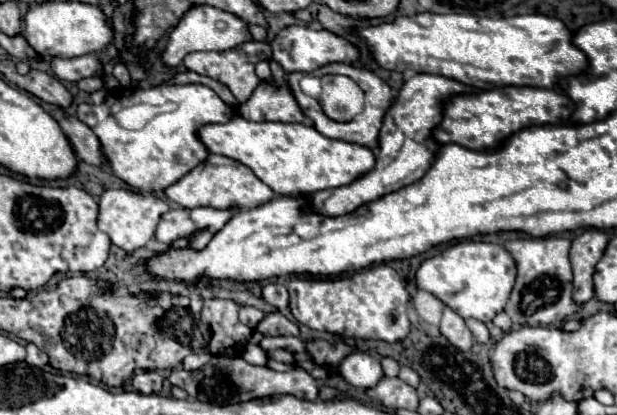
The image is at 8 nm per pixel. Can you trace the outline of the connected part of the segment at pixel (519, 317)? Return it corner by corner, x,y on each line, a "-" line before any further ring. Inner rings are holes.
527,237
505,243
517,261
517,283
507,301
505,313
519,325
551,325
577,313
583,305
573,299
573,269
569,261
571,239
565,237

